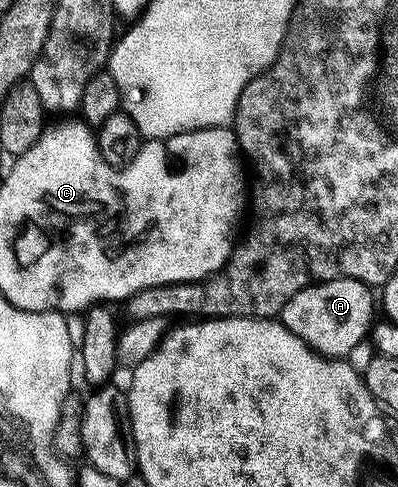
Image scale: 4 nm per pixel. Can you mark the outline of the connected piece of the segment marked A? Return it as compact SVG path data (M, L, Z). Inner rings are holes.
M335 278L319 280L308 284L279 313L279 323L291 334L298 336L303 343L320 356L345 358L348 352L370 335L375 323L373 316L374 289L355 278Z

